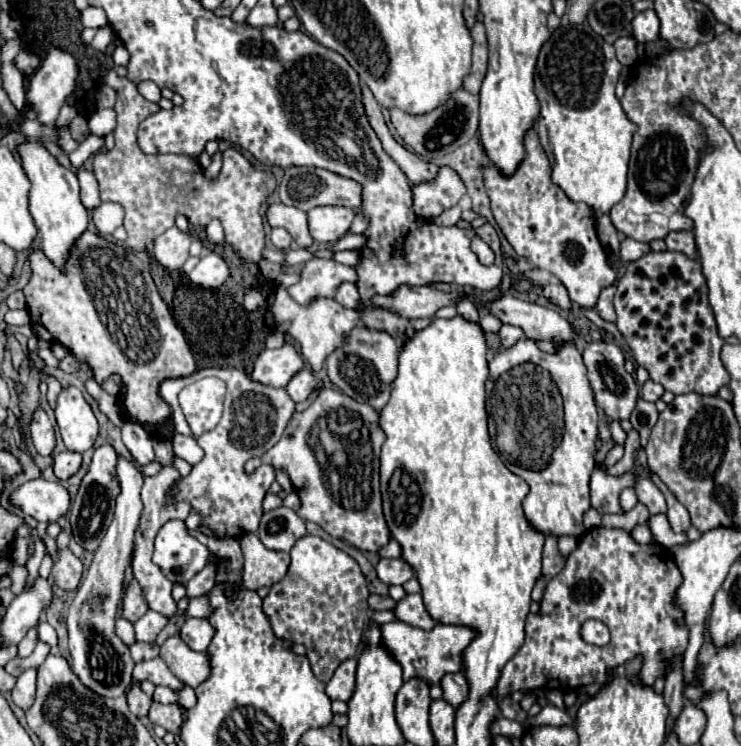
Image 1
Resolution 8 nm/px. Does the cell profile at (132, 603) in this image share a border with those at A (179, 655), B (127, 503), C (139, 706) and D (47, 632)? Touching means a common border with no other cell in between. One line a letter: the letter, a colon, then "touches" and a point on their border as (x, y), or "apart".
A: apart
B: touches (123, 596)
C: apart
D: apart

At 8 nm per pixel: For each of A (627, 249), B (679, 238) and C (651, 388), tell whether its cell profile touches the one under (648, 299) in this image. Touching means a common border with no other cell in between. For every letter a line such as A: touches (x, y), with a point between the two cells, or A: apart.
A: touches (638, 258)
B: touches (682, 252)
C: touches (658, 382)

